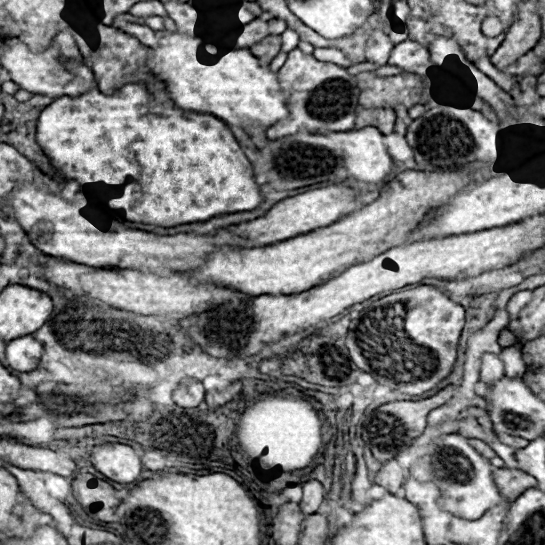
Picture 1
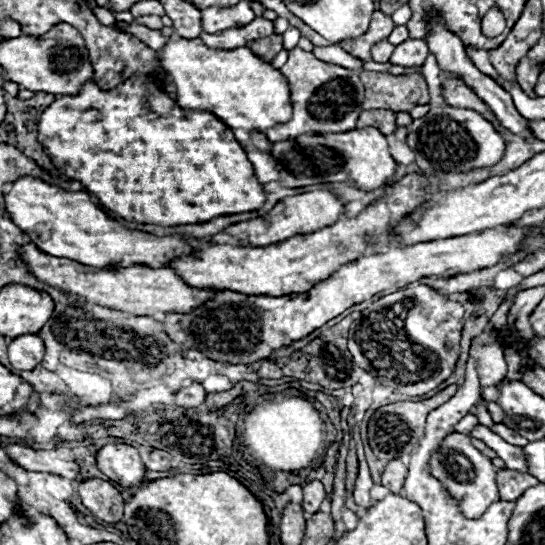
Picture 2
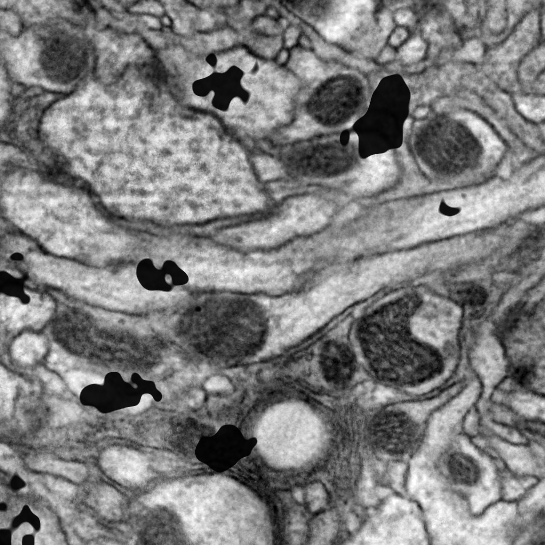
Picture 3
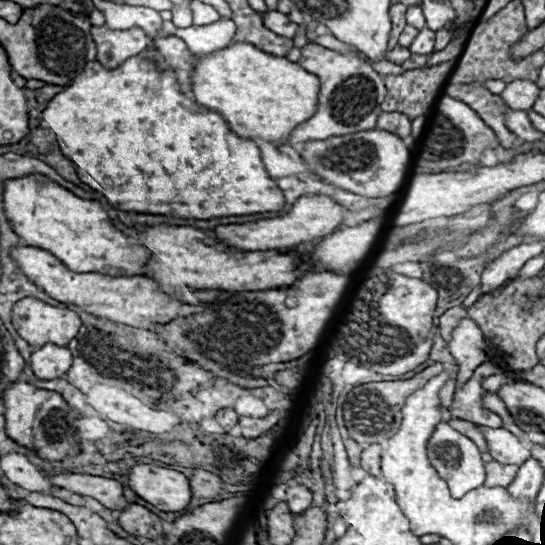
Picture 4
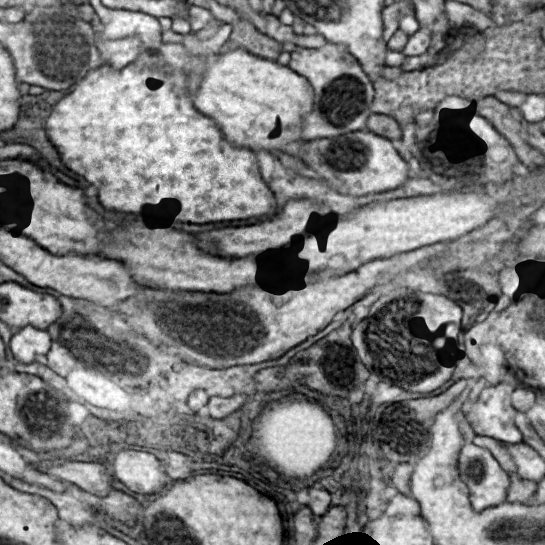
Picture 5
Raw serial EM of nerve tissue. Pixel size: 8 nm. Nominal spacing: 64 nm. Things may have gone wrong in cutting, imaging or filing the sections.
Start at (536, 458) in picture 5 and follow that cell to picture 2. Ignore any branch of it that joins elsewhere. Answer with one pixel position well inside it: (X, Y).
(513, 456)

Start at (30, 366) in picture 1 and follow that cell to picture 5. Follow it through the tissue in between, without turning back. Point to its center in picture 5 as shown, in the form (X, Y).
(28, 343)

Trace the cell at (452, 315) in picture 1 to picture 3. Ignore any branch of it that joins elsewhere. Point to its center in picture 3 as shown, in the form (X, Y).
(436, 322)

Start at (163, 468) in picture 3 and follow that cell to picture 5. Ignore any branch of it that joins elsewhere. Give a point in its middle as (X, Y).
(178, 466)

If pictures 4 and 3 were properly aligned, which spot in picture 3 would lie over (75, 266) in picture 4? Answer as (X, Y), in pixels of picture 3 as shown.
(55, 251)

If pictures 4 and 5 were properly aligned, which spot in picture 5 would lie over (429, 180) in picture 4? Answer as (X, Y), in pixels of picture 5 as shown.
(452, 196)

